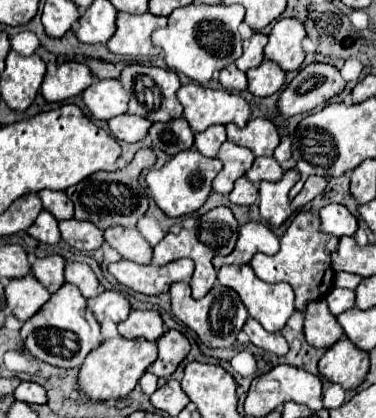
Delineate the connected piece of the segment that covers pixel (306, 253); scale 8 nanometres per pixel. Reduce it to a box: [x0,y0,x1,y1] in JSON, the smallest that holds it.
[251,210,339,312]

